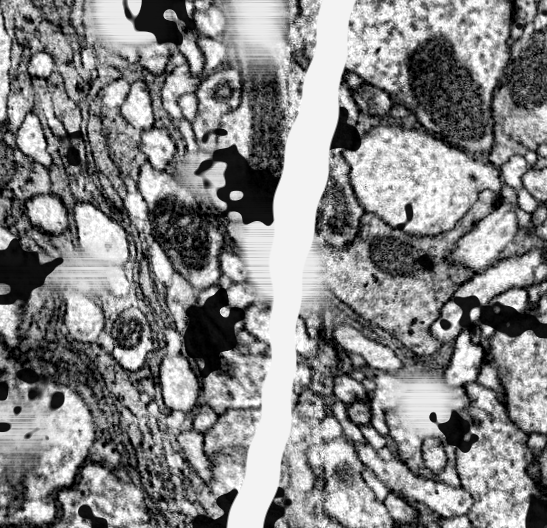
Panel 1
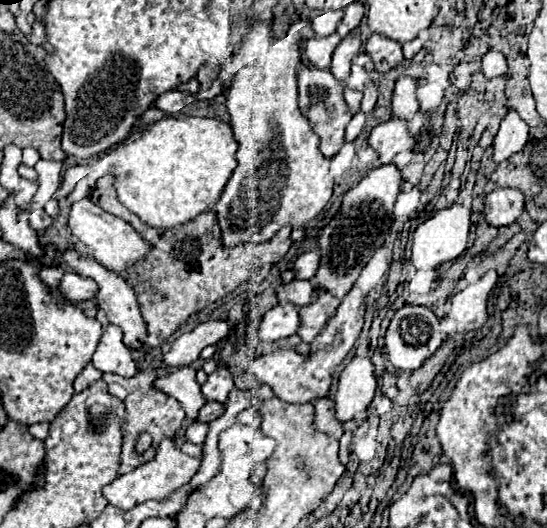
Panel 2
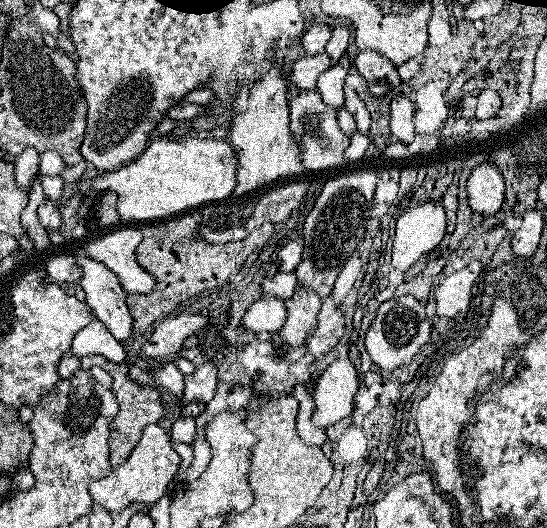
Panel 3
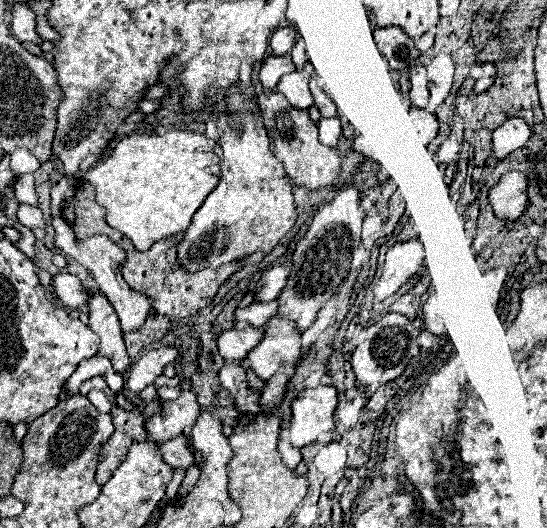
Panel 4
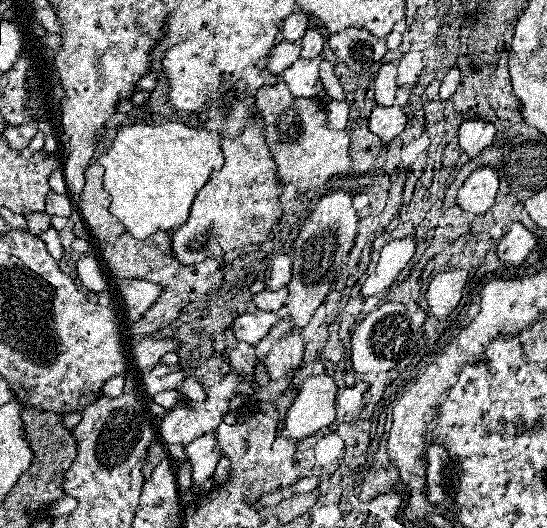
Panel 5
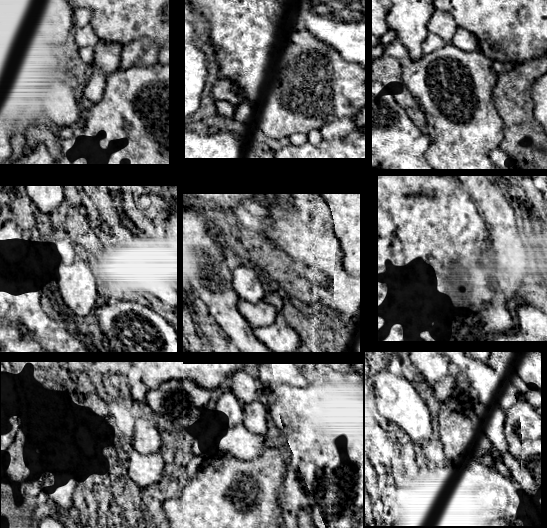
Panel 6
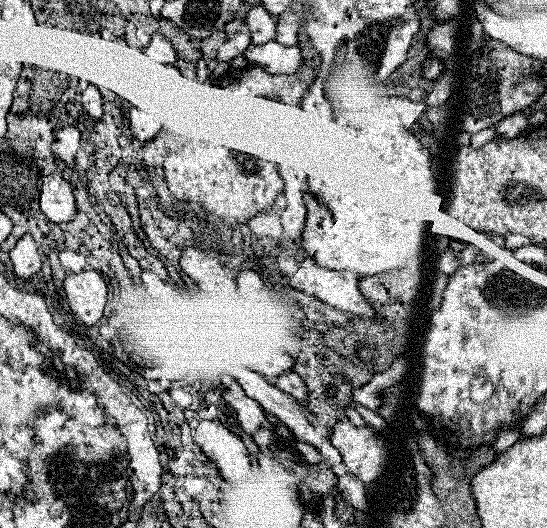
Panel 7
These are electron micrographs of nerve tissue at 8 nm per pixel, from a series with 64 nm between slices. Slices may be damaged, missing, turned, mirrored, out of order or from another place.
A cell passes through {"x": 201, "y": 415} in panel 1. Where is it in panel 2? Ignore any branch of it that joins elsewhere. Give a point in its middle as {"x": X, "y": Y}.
{"x": 325, "y": 409}

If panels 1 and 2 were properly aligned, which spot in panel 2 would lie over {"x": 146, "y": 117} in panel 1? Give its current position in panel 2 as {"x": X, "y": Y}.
{"x": 393, "y": 114}

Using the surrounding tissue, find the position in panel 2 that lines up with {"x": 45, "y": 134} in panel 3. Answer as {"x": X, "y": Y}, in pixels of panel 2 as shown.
{"x": 27, "y": 128}

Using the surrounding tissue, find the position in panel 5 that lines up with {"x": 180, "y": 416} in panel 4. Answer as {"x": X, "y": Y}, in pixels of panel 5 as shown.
{"x": 203, "y": 417}

